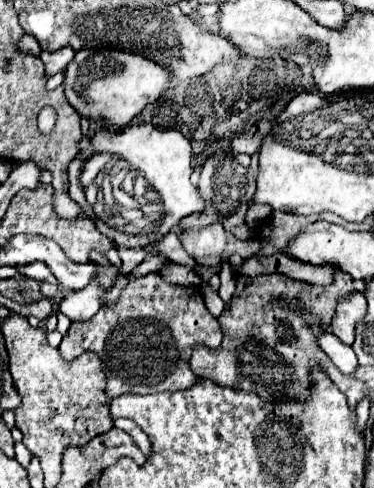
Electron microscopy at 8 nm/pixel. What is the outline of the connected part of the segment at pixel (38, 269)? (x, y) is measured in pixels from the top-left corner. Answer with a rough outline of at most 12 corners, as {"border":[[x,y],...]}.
{"border":[[42,263],[18,267],[22,275],[36,281],[59,284],[46,265]]}

